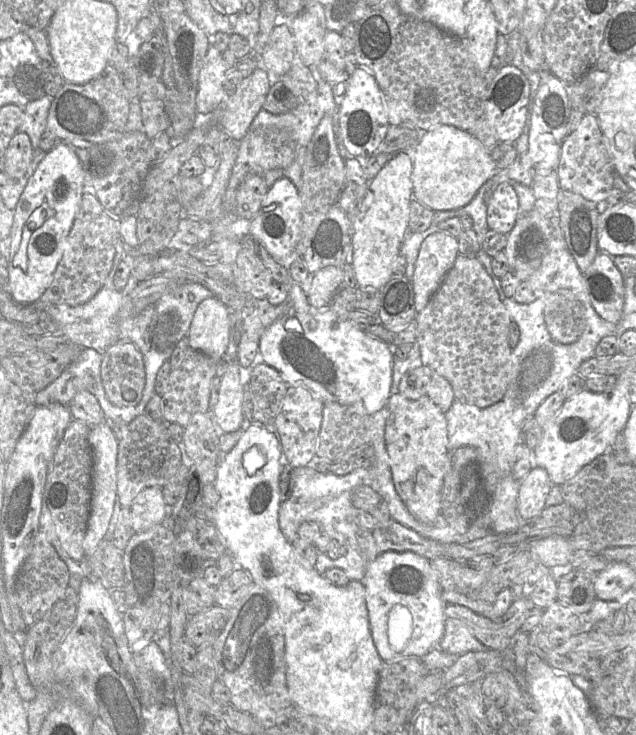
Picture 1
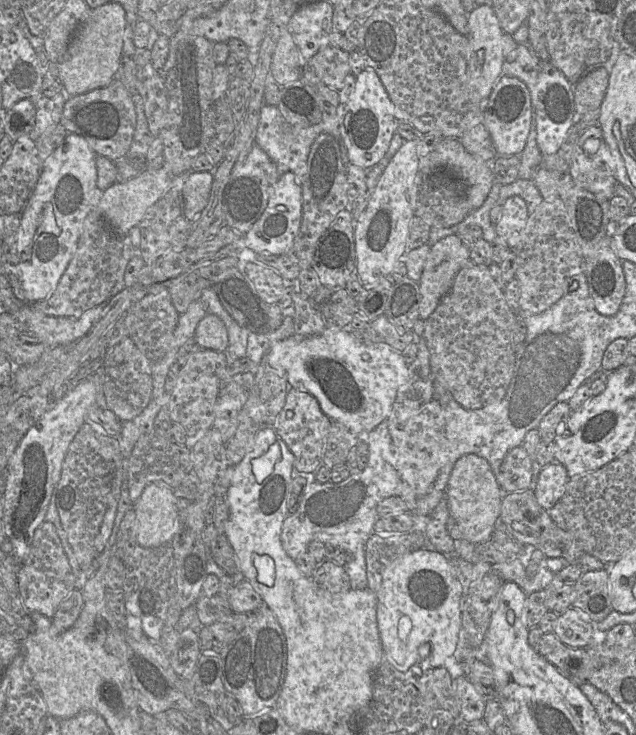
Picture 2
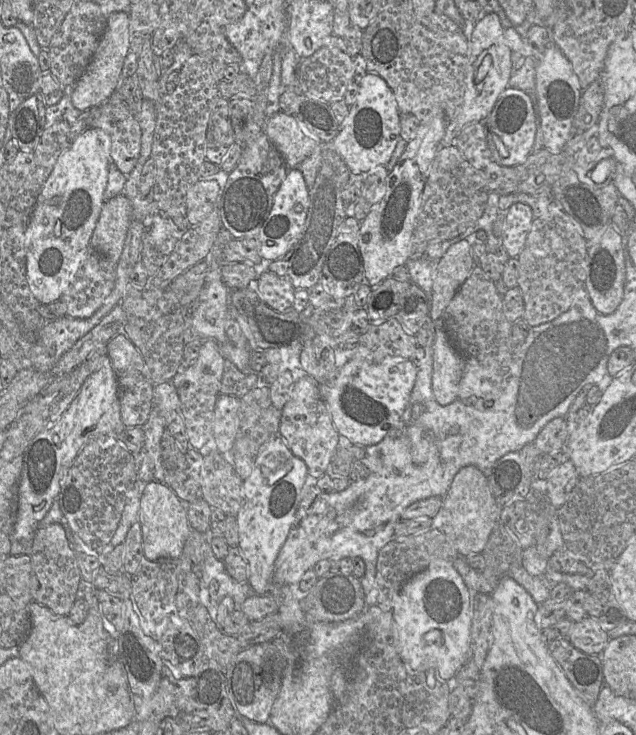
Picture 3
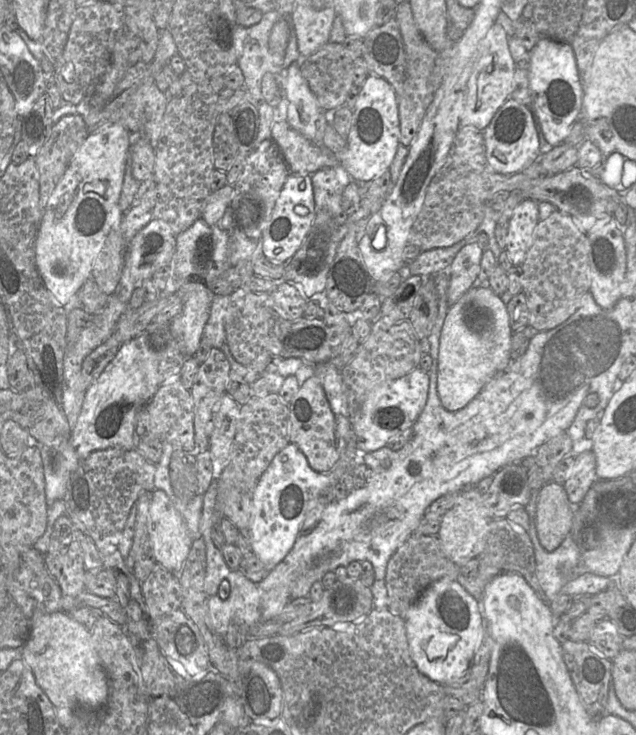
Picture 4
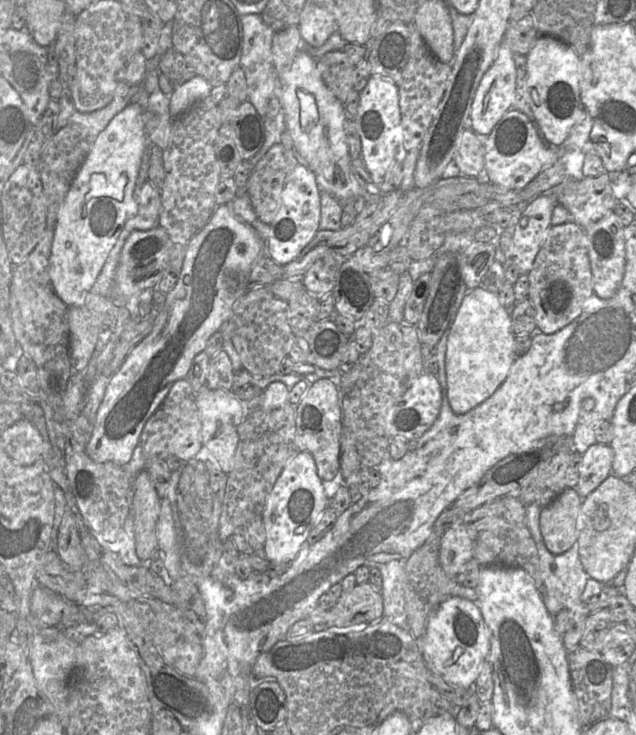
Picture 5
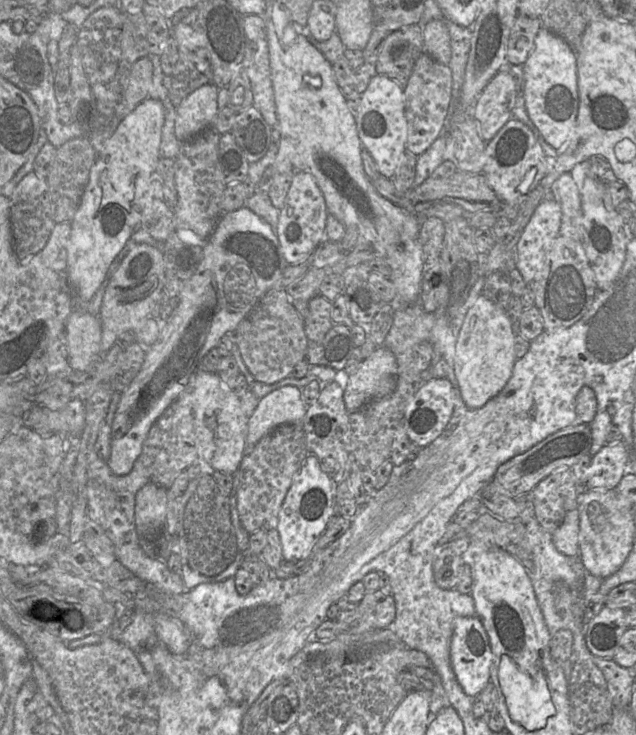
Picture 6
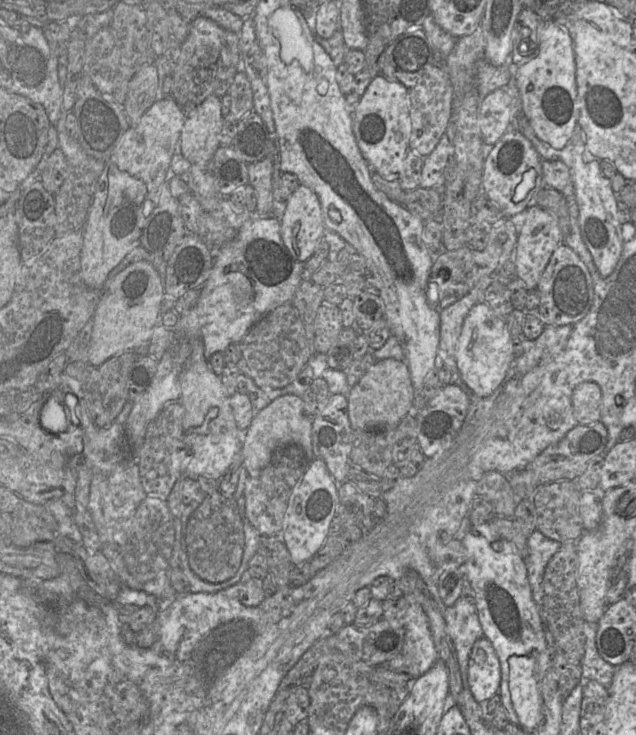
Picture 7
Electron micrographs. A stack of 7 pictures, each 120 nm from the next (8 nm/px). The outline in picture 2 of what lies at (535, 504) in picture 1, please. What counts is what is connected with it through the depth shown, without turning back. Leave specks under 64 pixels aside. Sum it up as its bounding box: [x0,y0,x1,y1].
[533,462,569,510]

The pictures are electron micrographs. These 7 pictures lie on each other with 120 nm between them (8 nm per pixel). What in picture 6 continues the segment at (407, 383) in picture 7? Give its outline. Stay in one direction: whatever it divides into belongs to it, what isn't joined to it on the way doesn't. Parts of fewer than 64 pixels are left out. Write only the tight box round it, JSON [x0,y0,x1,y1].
[343,346,397,412]

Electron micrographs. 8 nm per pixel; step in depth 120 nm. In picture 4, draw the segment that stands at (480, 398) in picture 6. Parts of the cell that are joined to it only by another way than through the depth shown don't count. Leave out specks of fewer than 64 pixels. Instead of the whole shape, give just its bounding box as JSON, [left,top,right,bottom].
[437,285,512,411]

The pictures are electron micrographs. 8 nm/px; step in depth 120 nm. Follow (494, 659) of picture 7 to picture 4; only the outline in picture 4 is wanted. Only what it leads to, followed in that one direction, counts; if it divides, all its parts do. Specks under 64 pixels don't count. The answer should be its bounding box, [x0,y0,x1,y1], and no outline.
[404,580,485,685]

